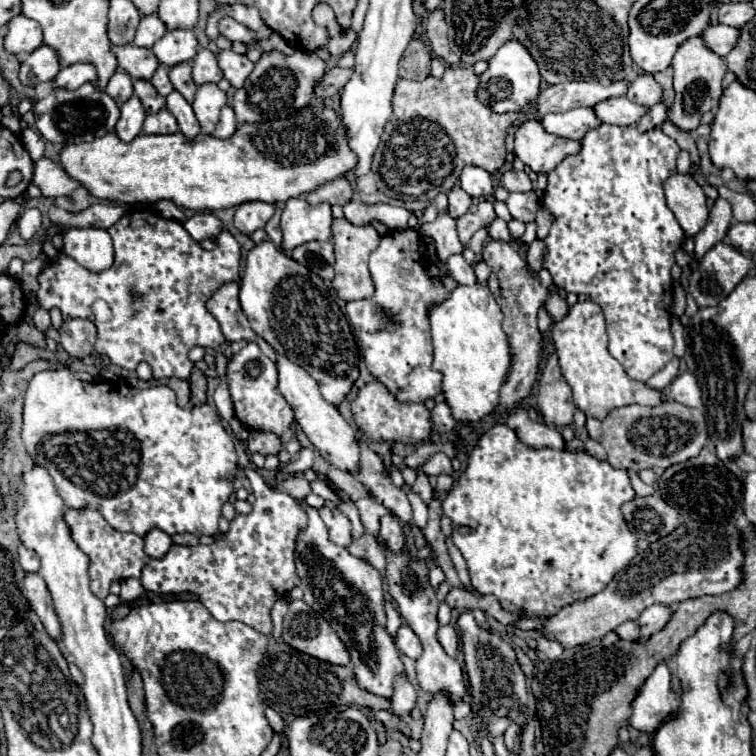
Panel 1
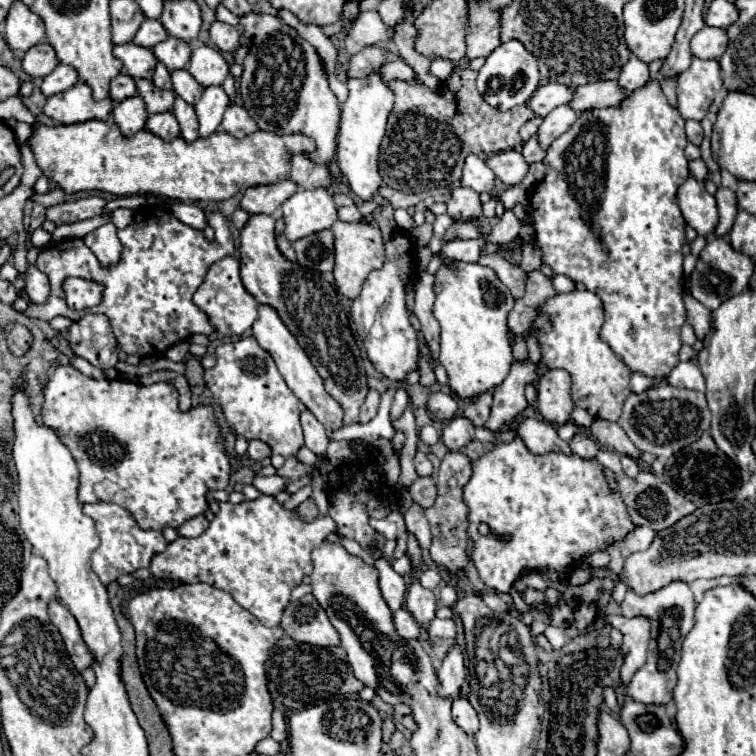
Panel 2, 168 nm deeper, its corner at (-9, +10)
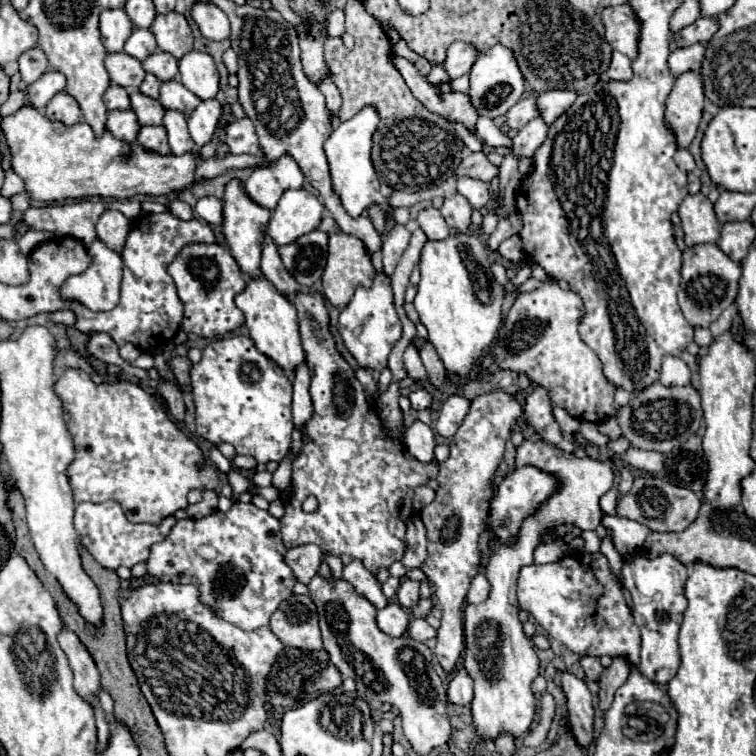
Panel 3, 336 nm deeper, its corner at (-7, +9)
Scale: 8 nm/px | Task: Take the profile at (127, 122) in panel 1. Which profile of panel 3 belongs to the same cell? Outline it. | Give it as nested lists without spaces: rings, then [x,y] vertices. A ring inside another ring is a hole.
[[[114,110],[108,114],[108,122],[106,122],[106,130],[122,140],[122,142],[134,142],[134,138],[138,136],[138,130],[140,130],[140,124],[138,120],[134,118],[134,112],[132,110]]]

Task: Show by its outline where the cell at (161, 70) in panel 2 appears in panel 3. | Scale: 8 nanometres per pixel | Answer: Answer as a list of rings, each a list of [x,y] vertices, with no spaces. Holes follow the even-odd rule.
[[[146,74],[144,82],[142,82],[140,88],[138,88],[138,92],[146,94],[146,96],[150,96],[150,98],[158,98],[158,90],[160,90],[160,82],[158,82],[158,78],[154,78],[152,74]]]

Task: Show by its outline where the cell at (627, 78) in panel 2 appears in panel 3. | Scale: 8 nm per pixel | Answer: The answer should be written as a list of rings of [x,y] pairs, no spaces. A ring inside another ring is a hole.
[[[614,50],[610,66],[606,70],[606,76],[610,80],[630,80],[632,78],[632,60]]]

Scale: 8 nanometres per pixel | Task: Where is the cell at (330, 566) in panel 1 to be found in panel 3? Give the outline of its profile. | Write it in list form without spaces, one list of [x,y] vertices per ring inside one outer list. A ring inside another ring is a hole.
[[[314,576],[308,590],[318,608],[324,650],[330,654],[330,662],[342,672],[342,676],[356,682],[356,694],[362,700],[380,704],[388,702],[398,708],[404,734],[416,752],[428,754],[434,748],[444,748],[444,744],[452,740],[452,726],[446,708],[446,690],[432,668],[430,648],[412,638],[396,640],[382,634],[374,622],[376,608],[356,594],[348,582],[334,580],[332,576]]]

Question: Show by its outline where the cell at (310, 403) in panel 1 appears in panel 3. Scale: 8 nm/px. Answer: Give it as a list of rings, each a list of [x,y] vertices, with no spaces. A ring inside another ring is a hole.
[[[262,276],[250,278],[244,290],[236,294],[234,300],[236,300],[236,306],[244,312],[244,318],[246,318],[244,324],[258,352],[278,362],[278,366],[282,366],[286,372],[296,370],[298,362],[304,362],[304,350],[302,350],[300,334],[298,334],[298,316],[296,316],[294,304],[282,294],[278,294],[278,290],[274,290],[274,286],[270,286],[270,282]]]

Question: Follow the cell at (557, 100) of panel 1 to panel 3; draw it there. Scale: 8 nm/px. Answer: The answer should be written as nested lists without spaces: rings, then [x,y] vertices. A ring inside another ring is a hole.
[[[522,98],[506,112],[506,124],[512,130],[520,130],[526,122],[530,122],[536,116],[538,116],[538,110],[534,110],[534,98]]]

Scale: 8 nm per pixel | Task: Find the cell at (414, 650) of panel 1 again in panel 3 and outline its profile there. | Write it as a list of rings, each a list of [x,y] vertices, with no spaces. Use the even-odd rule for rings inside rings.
[[[388,604],[376,612],[376,626],[388,636],[402,636],[408,626],[408,614],[398,604]]]

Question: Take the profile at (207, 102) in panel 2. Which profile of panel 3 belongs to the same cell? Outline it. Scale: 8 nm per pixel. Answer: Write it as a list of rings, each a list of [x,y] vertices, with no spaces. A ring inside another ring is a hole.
[[[218,100],[200,102],[200,106],[190,114],[188,130],[198,148],[202,148],[212,140],[220,116],[222,116],[222,106]]]

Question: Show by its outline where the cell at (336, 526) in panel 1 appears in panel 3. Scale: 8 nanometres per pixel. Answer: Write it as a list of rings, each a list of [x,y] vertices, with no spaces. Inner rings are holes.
[[[234,504],[226,514],[214,512],[200,520],[178,520],[172,532],[158,544],[152,546],[150,558],[146,562],[148,574],[160,578],[162,582],[180,582],[180,584],[194,584],[202,594],[202,604],[222,616],[226,622],[242,628],[242,630],[256,630],[260,626],[268,626],[272,612],[280,606],[282,600],[292,596],[292,588],[296,578],[284,558],[284,544],[280,536],[280,522],[270,516],[266,510],[256,508],[254,504]],[[228,566],[228,574],[220,574],[220,568]]]

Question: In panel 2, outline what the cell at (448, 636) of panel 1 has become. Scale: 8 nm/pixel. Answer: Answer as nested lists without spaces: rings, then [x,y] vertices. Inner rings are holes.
[[[434,619],[430,625],[430,635],[440,637],[440,639],[454,639],[456,623],[452,619]]]

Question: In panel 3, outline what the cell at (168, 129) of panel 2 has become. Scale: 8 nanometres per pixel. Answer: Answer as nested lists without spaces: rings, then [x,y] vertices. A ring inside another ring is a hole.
[[[142,126],[136,142],[148,152],[156,152],[162,156],[170,154],[170,148],[166,146],[166,130],[162,130],[162,126]]]

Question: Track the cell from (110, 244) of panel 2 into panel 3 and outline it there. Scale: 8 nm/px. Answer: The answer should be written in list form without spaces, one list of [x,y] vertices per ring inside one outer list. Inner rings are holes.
[[[96,240],[88,246],[92,256],[92,266],[82,274],[70,276],[62,285],[62,296],[82,302],[90,310],[112,310],[120,300],[120,282],[122,282],[122,258],[110,250],[104,242]]]

